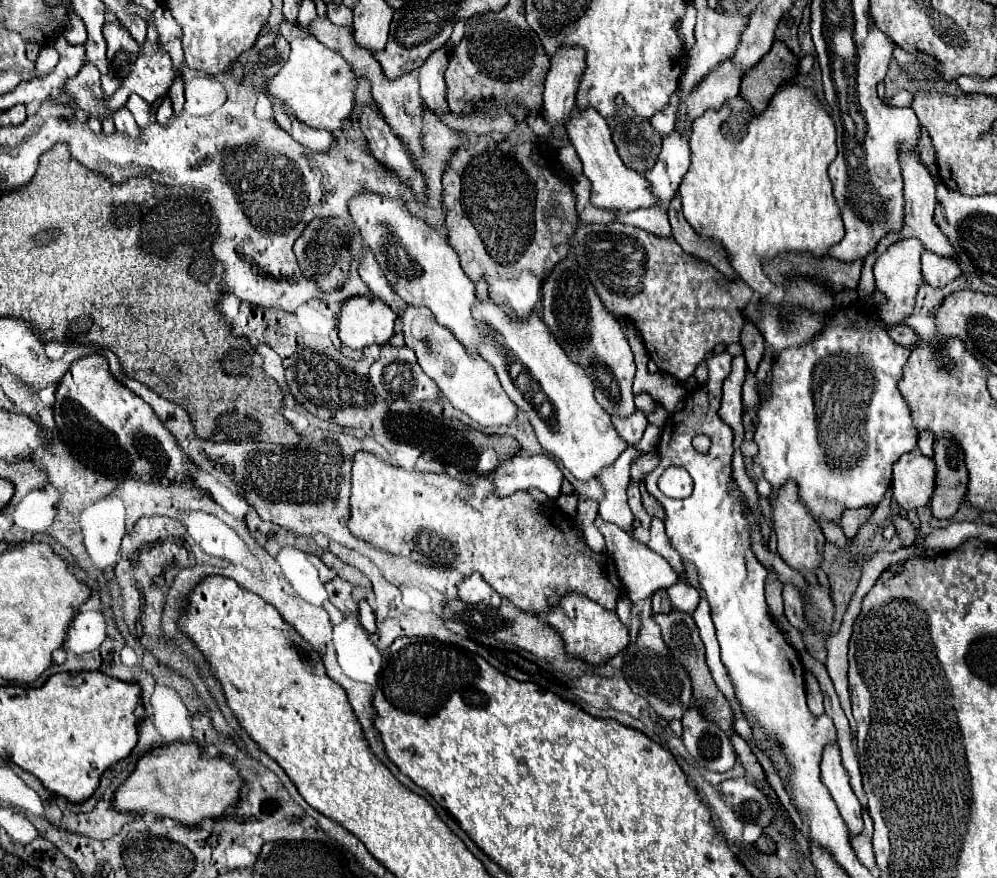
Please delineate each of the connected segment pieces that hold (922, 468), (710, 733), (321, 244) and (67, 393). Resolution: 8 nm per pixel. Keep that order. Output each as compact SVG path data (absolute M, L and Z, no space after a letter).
M904 454L892 472L892 498L904 510L916 510L930 502L936 466L922 454Z
M690 708L684 718L684 746L698 768L710 772L726 772L736 762L736 752L730 738L712 722L704 720L694 708Z
M316 218L304 228L302 236L296 240L294 254L300 264L300 270L306 278L316 282L318 290L334 292L340 290L348 280L348 272L354 262L354 256L350 254L350 240L352 230L340 218Z
M94 354L78 360L68 370L68 376L58 384L56 390L56 404L54 404L54 420L56 420L56 436L64 440L64 444L70 448L72 456L80 462L88 462L88 468L94 472L104 472L104 476L112 480L126 480L126 478L142 478L150 476L154 482L192 482L190 470L186 468L190 464L190 458L184 454L184 450L176 444L176 438L170 434L170 430L164 426L164 422L154 414L148 404L118 384L118 380L108 372L108 362Z

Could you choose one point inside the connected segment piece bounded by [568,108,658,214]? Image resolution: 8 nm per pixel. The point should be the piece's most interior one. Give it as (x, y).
(615, 187)

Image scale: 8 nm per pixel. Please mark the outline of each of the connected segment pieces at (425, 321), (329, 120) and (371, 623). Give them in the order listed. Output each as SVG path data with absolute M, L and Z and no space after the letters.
M408 306L408 310L402 316L402 332L406 346L414 350L424 374L436 382L442 398L446 398L456 410L464 412L480 426L502 426L514 420L516 406L496 380L492 366L482 358L470 358L464 346L452 336L452 332L436 324L428 308Z
M314 36L292 40L290 48L292 52L288 62L266 84L264 90L282 100L286 112L302 124L314 130L338 130L342 120L350 116L354 108L356 76L352 76L352 68L348 68L348 62L340 54L324 48Z
M364 600L360 602L360 624L362 624L370 634L376 632L376 616L374 616L374 612L370 610L370 606L368 606Z

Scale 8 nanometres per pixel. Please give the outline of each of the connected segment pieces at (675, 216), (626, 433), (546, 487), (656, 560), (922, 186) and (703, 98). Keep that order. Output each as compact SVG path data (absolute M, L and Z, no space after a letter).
M680 196L672 198L670 206L668 206L668 218L670 218L670 226L672 226L672 236L674 240L682 246L684 252L688 252L690 256L698 258L698 260L706 260L710 262L718 272L722 272L728 280L736 280L736 272L730 268L724 250L720 250L720 244L706 240L702 236L698 236L692 226L684 220L682 216L682 206L680 206Z
M638 410L636 416L630 416L628 420L612 420L616 432L620 434L620 438L628 444L628 446L636 446L640 440L642 440L642 434L644 434L644 428L648 426L648 420L646 416Z
M516 454L494 470L496 496L508 496L516 490L540 490L548 498L558 498L562 472L556 462L544 454Z
M596 516L594 520L596 528L600 530L600 534L604 536L606 540L606 546L608 546L608 554L612 556L614 564L616 564L616 570L620 574L620 580L624 584L624 590L626 590L626 596L632 600L632 602L638 602L638 600L646 600L648 596L652 596L654 592L662 590L662 588L670 588L678 582L678 574L672 570L672 566L662 558L658 556L656 552L652 552L644 542L632 538L628 532L624 532L622 528L618 528L616 524L610 524L610 522L604 522L600 516Z
M904 156L904 200L906 200L904 230L898 232L898 234L902 234L902 238L918 238L922 242L924 250L934 252L942 258L956 260L956 252L954 252L950 240L946 238L946 234L934 222L934 210L936 210L936 204L938 204L936 184L934 184L928 168L922 166L920 160L916 160L916 156Z
M722 64L716 68L714 76L708 76L700 88L696 88L696 96L688 100L688 116L700 118L706 110L720 110L724 102L738 96L740 90L740 72L736 72L736 66Z

